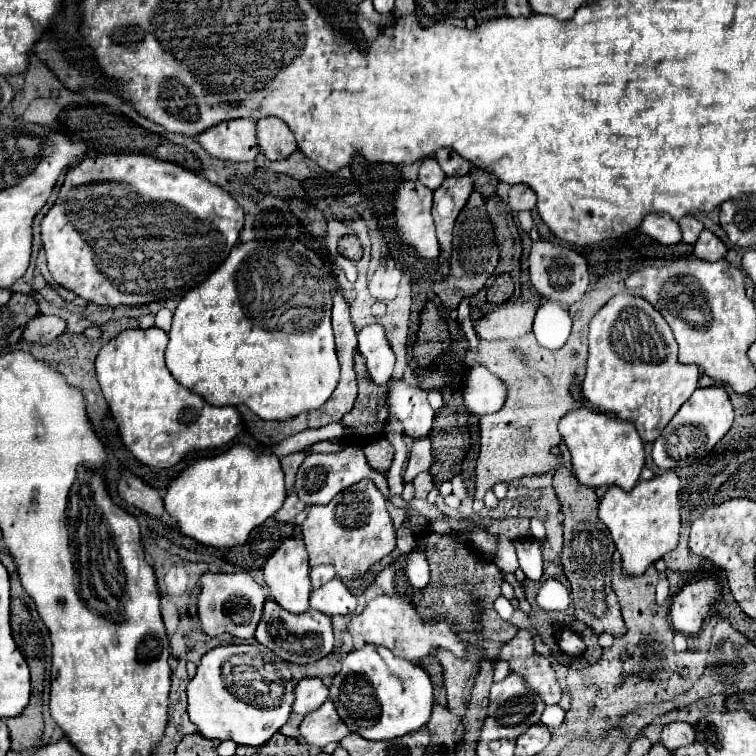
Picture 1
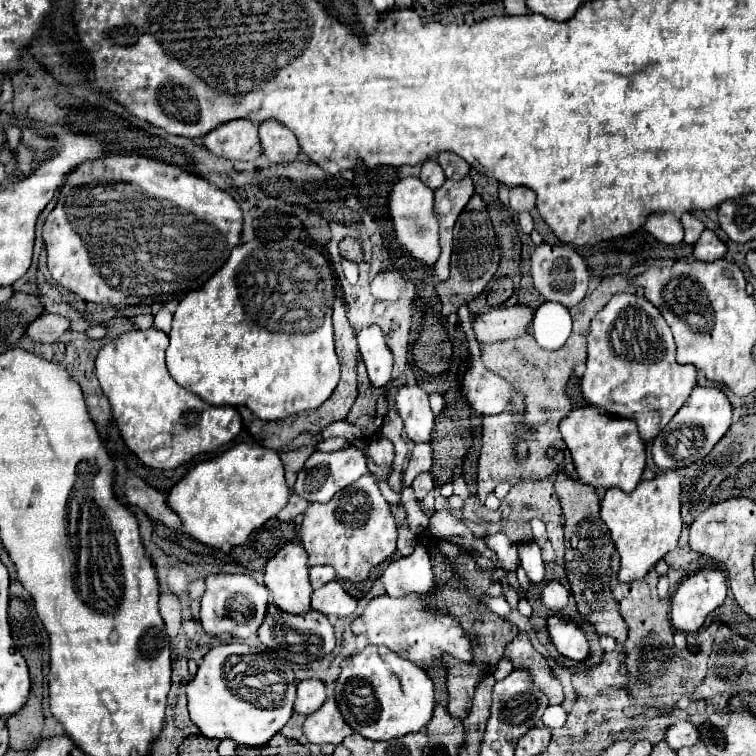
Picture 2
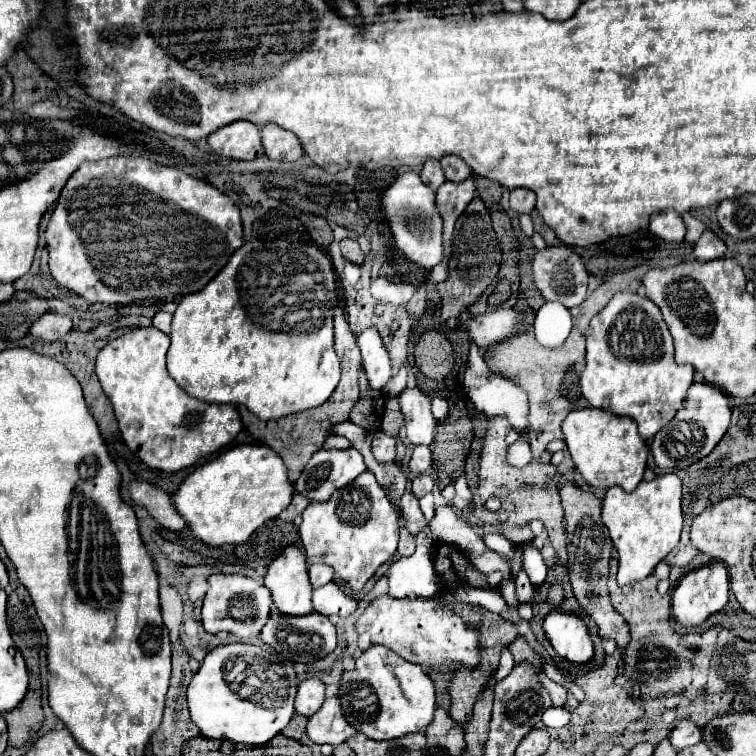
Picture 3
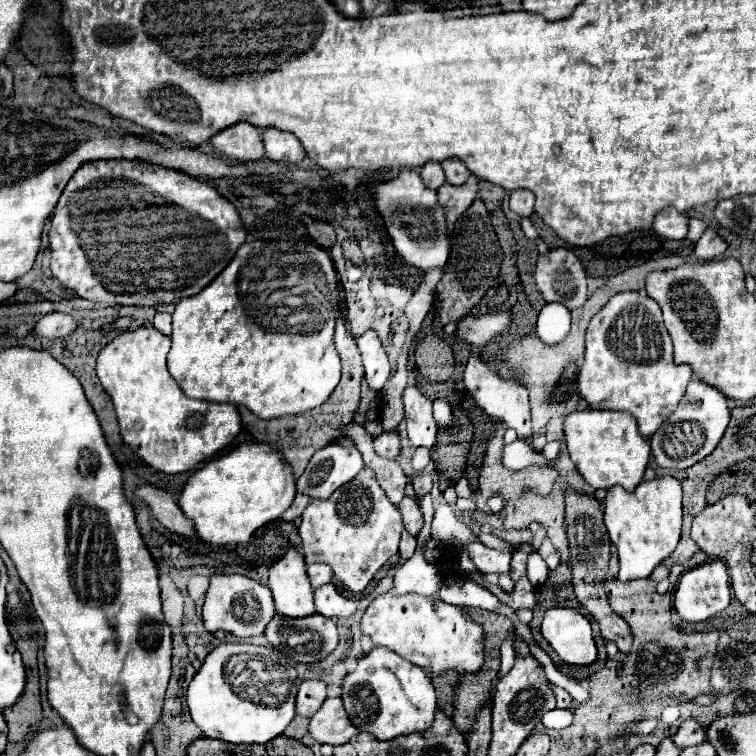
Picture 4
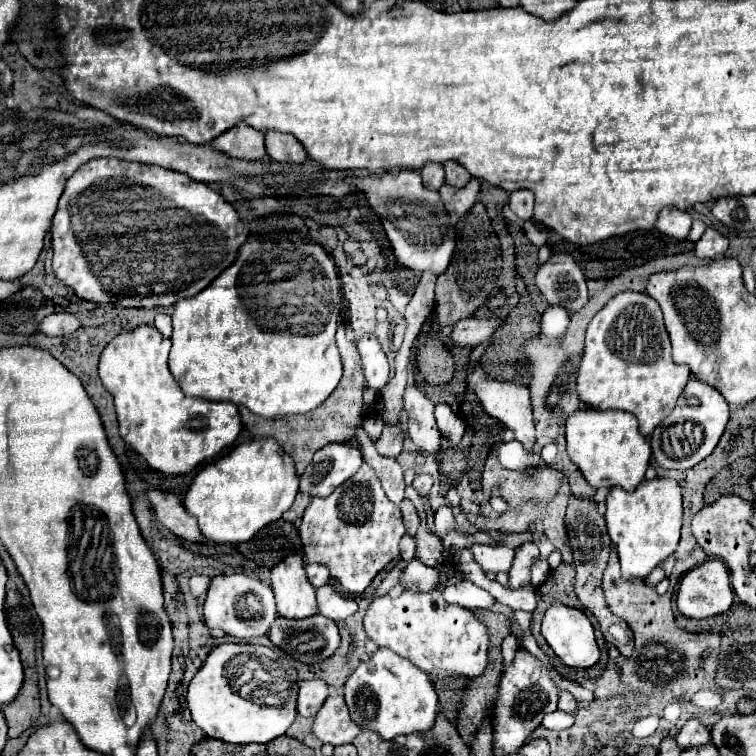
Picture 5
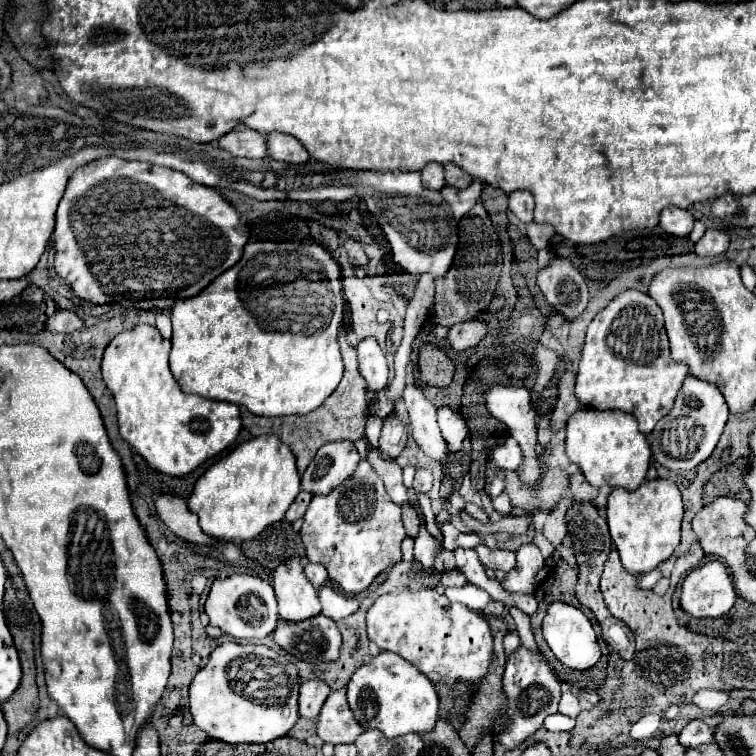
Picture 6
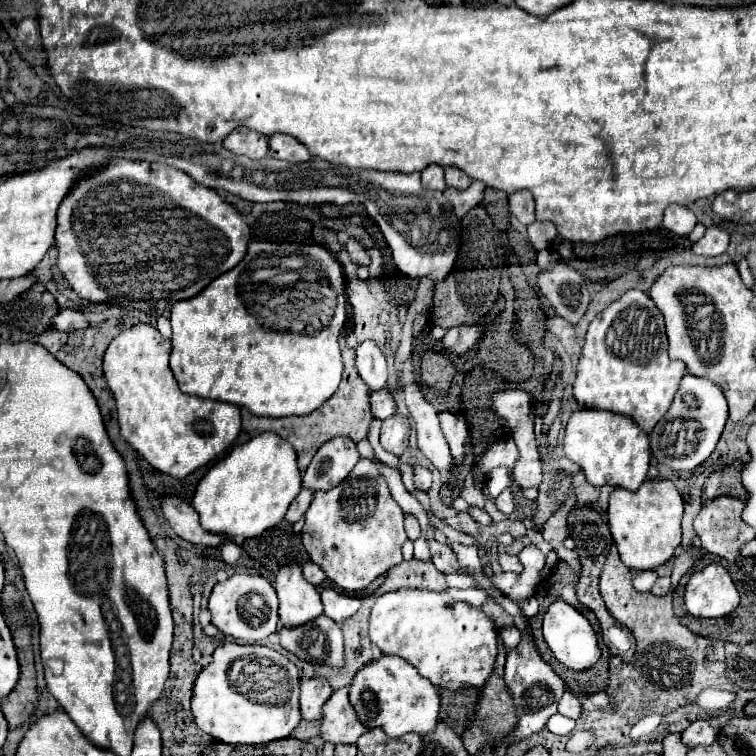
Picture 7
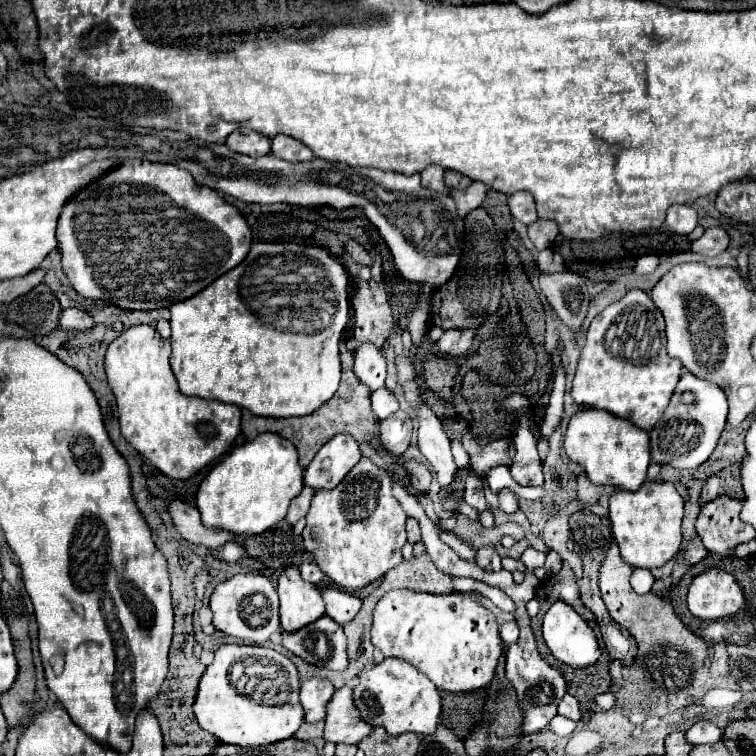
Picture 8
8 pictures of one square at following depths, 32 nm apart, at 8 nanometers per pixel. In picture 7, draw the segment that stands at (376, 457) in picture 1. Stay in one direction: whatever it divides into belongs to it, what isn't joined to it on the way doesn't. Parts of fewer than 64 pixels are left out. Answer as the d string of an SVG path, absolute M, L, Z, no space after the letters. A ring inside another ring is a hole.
M394 414L382 422L380 444L386 452L400 456L408 448L410 438L410 420L402 414Z

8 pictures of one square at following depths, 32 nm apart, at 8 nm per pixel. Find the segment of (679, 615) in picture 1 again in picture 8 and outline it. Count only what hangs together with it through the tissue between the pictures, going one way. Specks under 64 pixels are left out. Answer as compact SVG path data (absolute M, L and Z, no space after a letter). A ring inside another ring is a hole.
M718 566L694 576L688 588L688 610L702 620L734 616L744 608L744 594L732 574Z

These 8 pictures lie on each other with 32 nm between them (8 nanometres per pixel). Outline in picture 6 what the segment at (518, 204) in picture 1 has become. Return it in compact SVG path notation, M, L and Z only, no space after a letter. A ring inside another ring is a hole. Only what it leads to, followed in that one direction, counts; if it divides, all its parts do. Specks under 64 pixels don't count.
M516 190L510 194L510 206L508 206L522 222L532 222L534 212L534 196L528 190Z

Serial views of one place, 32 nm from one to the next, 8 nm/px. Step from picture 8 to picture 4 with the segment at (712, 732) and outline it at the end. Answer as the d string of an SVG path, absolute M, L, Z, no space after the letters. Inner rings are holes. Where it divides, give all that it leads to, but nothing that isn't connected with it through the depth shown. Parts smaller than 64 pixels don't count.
M684 720L682 726L676 730L676 734L672 736L672 742L682 750L682 748L688 748L688 746L696 746L696 744L702 744L706 740L704 736L704 728L694 722L694 720Z

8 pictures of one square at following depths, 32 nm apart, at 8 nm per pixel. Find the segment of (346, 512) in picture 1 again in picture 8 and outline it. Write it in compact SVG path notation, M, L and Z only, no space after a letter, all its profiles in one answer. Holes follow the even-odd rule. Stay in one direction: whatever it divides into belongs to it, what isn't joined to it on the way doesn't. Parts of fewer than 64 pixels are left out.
M362 458L336 488L318 490L314 494L312 506L306 514L306 528L302 532L304 548L314 556L320 570L330 576L338 586L346 590L358 590L402 562L402 546L406 544L406 518L406 512L392 496L388 472L376 466L370 458Z

